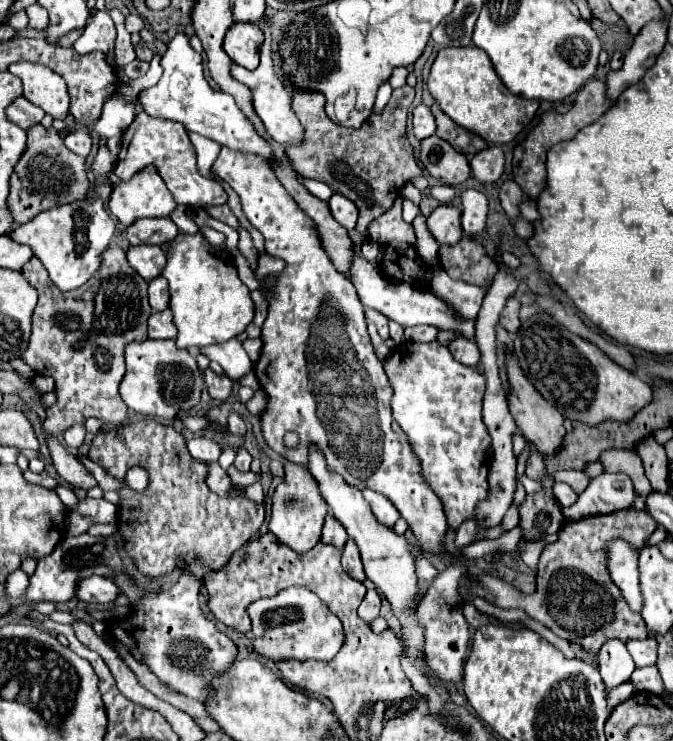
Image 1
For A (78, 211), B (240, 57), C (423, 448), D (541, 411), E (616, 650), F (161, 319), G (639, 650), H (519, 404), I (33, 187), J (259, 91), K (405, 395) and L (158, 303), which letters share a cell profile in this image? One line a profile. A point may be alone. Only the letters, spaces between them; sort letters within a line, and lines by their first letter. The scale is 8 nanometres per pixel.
A
B
C K
D H
E
F
G
I
J
L

